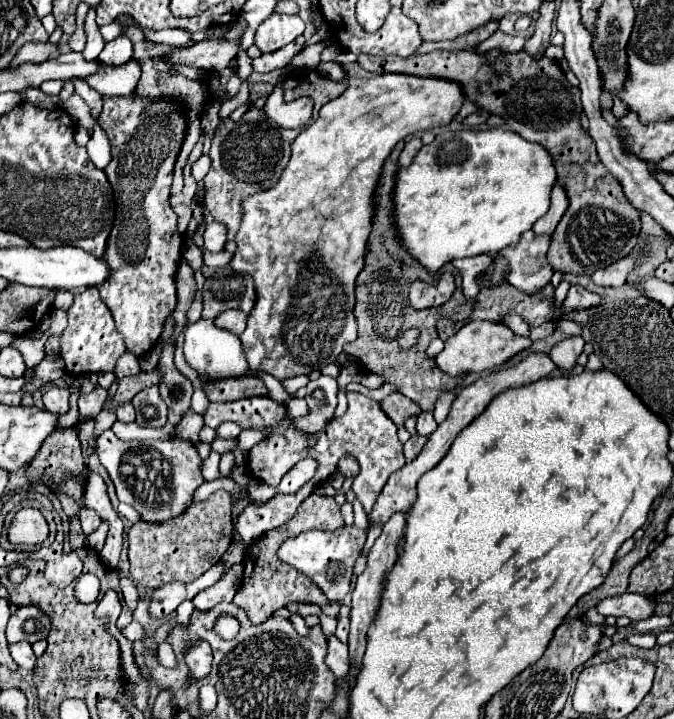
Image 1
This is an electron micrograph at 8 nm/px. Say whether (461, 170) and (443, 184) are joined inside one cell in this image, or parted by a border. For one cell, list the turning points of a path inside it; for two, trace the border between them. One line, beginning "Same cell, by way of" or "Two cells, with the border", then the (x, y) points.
Same cell, by way of (452, 174)

